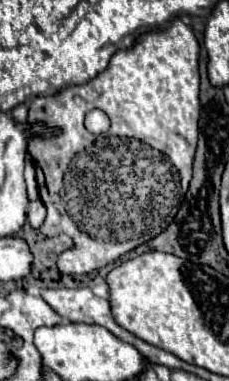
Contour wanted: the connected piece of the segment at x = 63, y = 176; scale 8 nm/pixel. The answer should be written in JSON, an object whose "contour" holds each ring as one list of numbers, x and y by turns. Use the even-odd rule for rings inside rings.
{"contour":[[175,18,167,30,143,34,133,48,113,54,109,66,87,84,69,86,57,96,33,98,27,120,59,128,59,136,31,140,29,144,39,194,47,208,47,218,39,230,45,236,67,234,75,242,73,248,59,256,57,268,63,274,87,274,107,266,163,232,163,226,173,222,183,194,188,191,199,134,199,42,193,30],[93,108,101,108,111,120,109,132,101,136,91,134,83,126,85,114]]}

